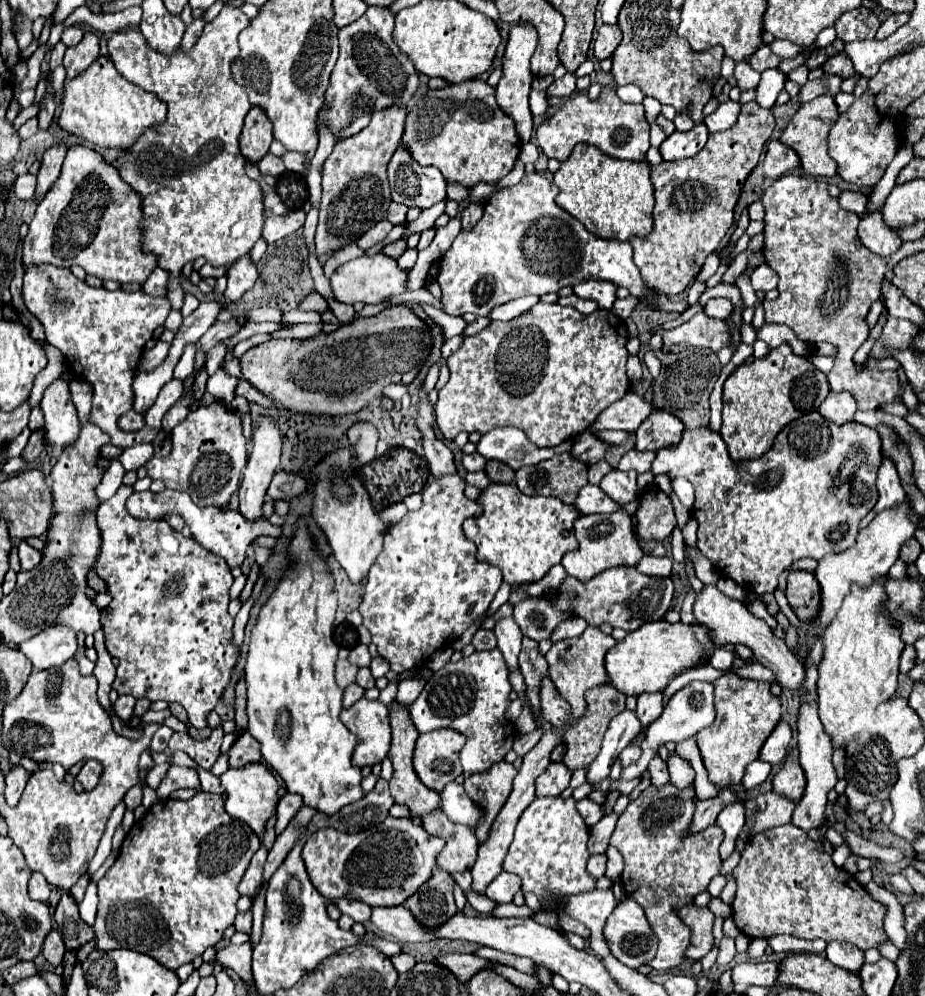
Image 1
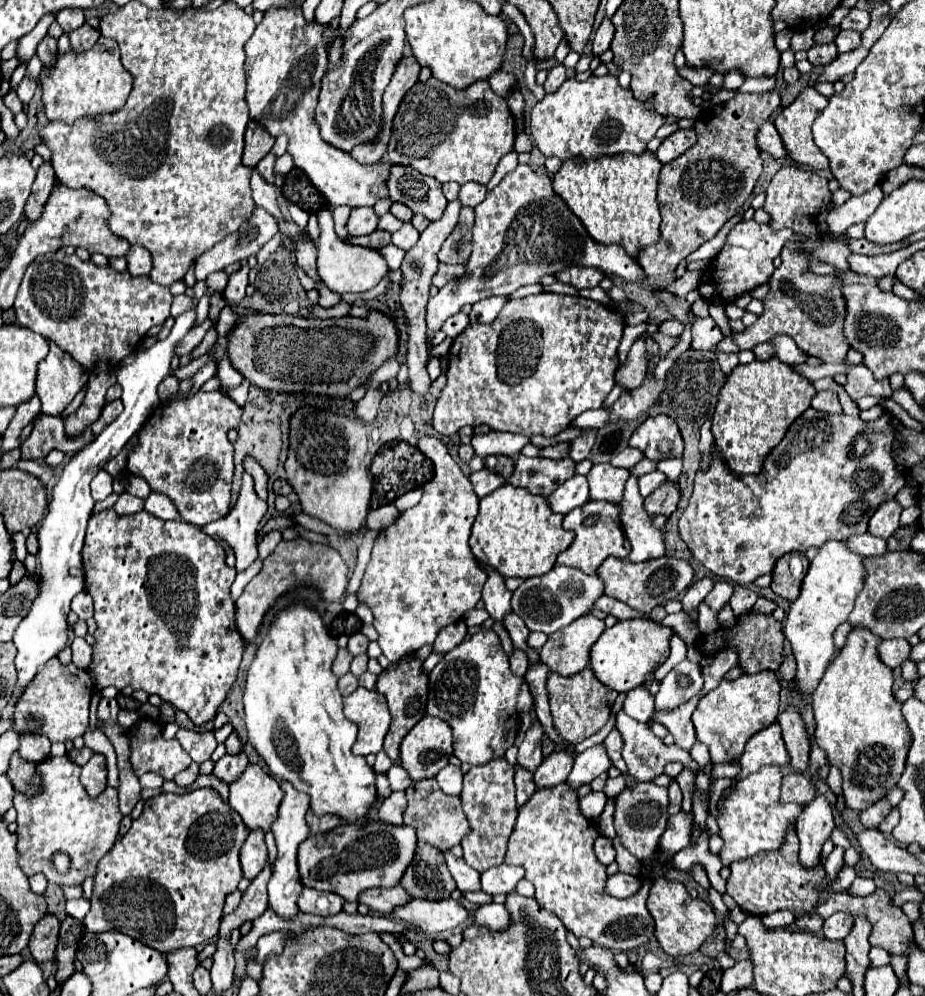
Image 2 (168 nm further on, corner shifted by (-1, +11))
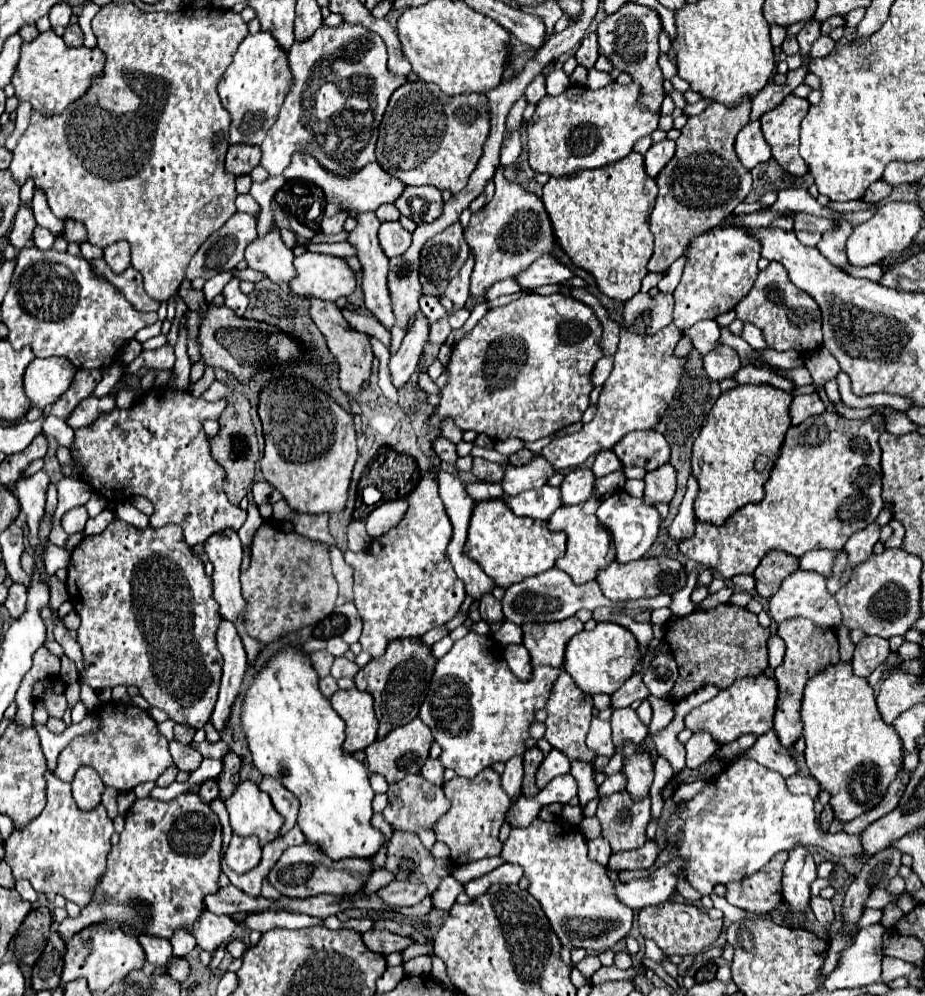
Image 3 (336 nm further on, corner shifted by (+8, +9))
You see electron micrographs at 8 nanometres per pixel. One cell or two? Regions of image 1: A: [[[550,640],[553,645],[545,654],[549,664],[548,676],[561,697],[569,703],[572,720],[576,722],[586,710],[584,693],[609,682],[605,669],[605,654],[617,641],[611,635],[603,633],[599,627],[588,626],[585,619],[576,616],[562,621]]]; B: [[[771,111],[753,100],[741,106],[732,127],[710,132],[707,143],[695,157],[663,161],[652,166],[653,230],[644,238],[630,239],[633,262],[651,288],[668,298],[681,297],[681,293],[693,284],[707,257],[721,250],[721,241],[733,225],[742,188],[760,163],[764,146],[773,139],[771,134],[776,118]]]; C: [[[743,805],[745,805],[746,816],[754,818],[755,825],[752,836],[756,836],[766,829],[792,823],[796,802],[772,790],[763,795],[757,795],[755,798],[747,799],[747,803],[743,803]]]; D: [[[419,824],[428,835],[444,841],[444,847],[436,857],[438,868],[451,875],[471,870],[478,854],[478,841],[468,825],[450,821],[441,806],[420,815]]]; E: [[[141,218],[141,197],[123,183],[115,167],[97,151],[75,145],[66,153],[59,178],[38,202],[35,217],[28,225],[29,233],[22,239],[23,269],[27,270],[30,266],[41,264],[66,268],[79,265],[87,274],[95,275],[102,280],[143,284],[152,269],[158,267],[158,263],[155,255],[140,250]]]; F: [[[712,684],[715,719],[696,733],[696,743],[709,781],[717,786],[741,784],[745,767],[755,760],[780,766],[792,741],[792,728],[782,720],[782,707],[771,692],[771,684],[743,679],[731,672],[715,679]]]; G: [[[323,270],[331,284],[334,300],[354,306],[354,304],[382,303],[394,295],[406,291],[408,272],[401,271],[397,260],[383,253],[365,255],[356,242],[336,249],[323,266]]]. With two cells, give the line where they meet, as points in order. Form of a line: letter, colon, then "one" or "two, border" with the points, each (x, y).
A: two, border (587, 625), (577, 636), (560, 637), (553, 642)
B: one
C: one
D: one
E: one
F: two, border (781, 720), (763, 741), (758, 750), (758, 759)
G: two, border (364, 255), (362, 254), (343, 262), (329, 278)

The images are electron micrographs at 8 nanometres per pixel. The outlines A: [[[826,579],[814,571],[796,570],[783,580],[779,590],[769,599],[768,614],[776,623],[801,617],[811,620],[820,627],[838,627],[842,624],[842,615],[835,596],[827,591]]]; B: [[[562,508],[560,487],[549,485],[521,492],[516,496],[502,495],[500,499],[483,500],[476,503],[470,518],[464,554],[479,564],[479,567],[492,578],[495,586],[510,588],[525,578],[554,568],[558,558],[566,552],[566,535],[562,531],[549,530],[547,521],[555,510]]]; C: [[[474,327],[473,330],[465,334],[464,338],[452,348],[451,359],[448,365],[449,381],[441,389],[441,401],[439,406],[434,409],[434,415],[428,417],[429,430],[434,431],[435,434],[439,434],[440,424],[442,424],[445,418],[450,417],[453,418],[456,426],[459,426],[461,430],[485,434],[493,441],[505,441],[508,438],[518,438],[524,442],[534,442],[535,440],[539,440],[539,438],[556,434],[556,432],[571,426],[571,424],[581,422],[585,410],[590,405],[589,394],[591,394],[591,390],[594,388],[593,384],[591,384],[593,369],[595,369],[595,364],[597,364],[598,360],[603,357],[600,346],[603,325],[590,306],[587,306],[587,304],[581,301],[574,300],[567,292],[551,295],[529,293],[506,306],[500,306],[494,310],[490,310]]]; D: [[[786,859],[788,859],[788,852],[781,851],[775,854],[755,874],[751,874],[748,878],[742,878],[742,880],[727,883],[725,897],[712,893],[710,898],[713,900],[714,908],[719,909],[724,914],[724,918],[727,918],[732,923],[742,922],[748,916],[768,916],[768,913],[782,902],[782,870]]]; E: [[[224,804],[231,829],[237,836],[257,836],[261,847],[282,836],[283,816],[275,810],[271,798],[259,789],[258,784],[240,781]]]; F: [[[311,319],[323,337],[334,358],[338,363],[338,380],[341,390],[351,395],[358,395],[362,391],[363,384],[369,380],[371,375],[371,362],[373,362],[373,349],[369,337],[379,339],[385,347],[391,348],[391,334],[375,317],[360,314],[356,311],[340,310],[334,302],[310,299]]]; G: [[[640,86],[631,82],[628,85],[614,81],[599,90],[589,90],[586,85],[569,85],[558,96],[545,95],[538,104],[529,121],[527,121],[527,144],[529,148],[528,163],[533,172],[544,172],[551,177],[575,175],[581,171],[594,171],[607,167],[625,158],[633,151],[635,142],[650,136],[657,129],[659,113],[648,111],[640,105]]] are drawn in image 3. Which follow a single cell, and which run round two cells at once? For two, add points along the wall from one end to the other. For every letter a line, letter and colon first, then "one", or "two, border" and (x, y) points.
A: one
B: two, border (500, 498), (517, 515), (540, 518), (546, 521)
C: one
D: two, border (723, 897), (732, 905), (744, 909), (749, 915)
E: one
F: two, border (343, 310), (341, 312), (342, 316), (352, 327), (370, 335)
G: one

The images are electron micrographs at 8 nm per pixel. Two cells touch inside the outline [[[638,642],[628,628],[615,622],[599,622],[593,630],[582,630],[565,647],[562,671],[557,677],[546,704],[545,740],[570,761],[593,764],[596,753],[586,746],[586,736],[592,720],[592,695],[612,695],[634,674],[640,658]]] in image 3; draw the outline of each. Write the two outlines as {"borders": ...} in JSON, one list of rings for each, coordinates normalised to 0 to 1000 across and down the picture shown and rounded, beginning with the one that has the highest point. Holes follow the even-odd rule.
{"borders":[[[[652,623],[641,633],[630,632],[617,640],[611,650],[608,674],[616,677],[623,689],[634,697],[662,698],[685,677],[691,656],[690,645],[679,631],[665,624]]],[[[606,674],[590,707],[592,719],[588,725],[591,729],[589,743],[598,749],[598,752],[604,753],[616,764],[627,764],[640,768],[645,758],[634,749],[634,739],[641,720],[641,713],[640,698],[627,694],[617,678]]]]}

